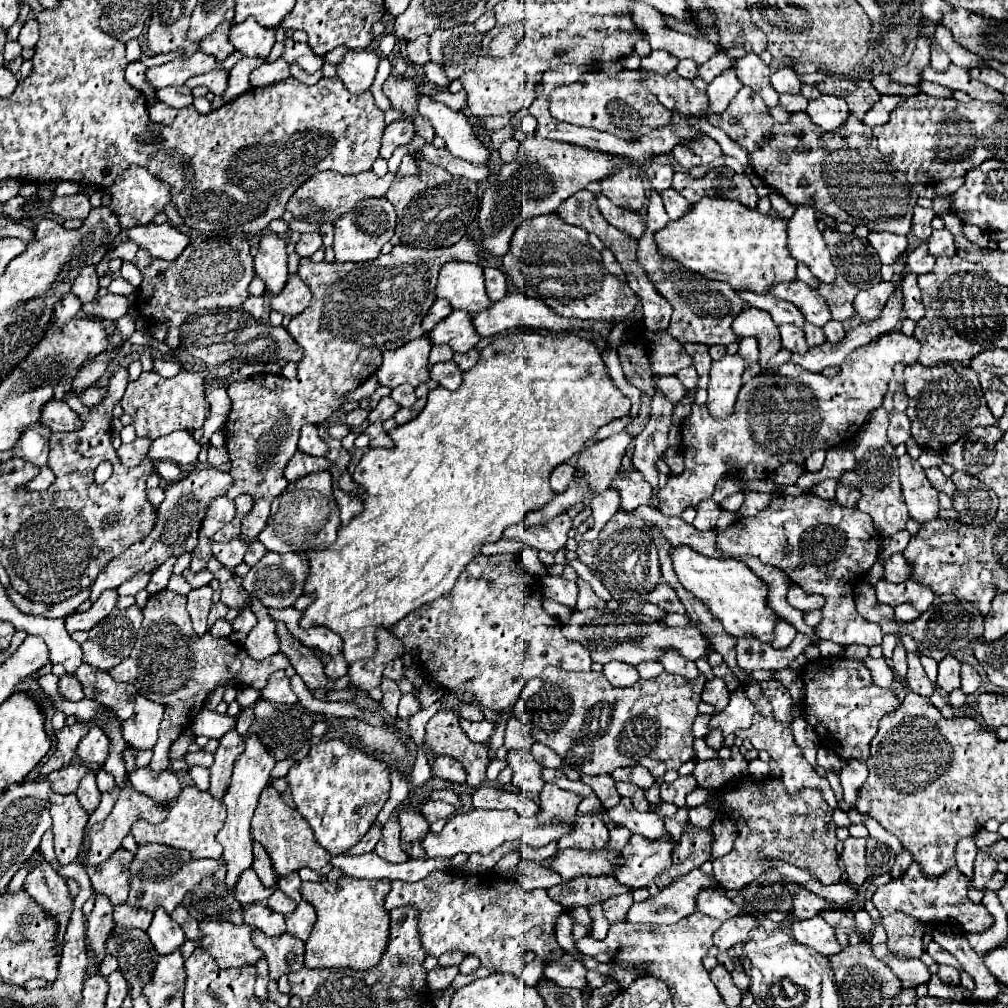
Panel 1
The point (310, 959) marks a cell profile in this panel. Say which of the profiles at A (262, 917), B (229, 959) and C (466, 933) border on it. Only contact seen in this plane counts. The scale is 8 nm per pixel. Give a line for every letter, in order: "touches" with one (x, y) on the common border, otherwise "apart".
A: apart
B: apart
C: touches (387, 896)

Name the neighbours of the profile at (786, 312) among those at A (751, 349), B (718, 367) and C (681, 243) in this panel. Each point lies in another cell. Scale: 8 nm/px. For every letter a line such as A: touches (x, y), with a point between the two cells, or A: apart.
A: apart
B: apart
C: touches (753, 292)

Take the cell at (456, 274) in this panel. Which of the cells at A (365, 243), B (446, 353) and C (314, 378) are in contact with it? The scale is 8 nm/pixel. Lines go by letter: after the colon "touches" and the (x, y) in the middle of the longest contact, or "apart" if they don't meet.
A: apart
B: apart
C: touches (443, 266)

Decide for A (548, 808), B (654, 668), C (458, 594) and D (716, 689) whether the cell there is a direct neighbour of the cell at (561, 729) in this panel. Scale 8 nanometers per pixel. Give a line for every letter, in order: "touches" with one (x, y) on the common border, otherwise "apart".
A: apart
B: touches (651, 677)
C: touches (543, 670)
D: touches (702, 690)

